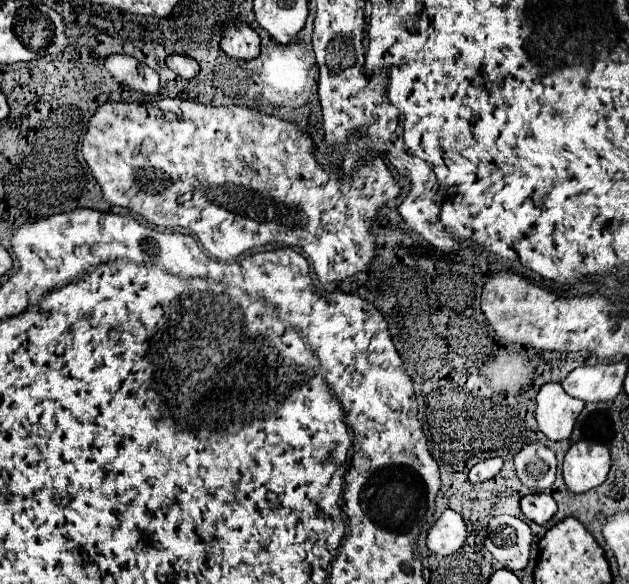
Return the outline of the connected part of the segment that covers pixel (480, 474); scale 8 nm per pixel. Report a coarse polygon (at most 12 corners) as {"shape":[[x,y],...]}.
{"shape":[[501,458],[483,460],[469,470],[471,482],[495,478]]}

